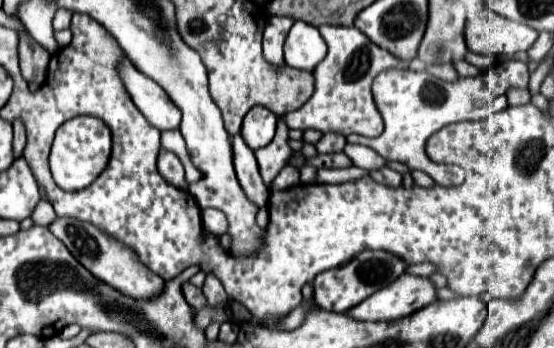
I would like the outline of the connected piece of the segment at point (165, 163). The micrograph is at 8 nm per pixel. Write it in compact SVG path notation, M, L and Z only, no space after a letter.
M161 149L159 153L159 161L157 161L159 173L163 175L165 181L169 181L171 185L179 187L179 189L187 189L185 183L185 173L183 173L183 165L179 161L179 157L167 149Z

